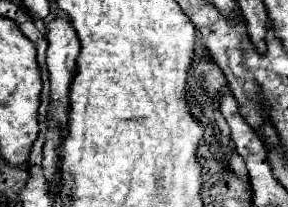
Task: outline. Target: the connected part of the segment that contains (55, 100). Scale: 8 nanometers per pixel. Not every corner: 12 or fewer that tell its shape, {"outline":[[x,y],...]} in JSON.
{"outline":[[67,18],[47,24],[51,78],[49,132],[43,170],[57,186],[79,38]]}

